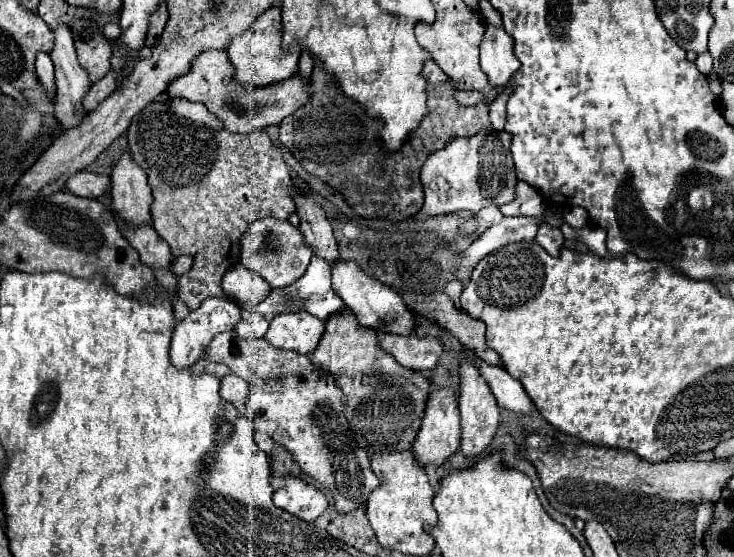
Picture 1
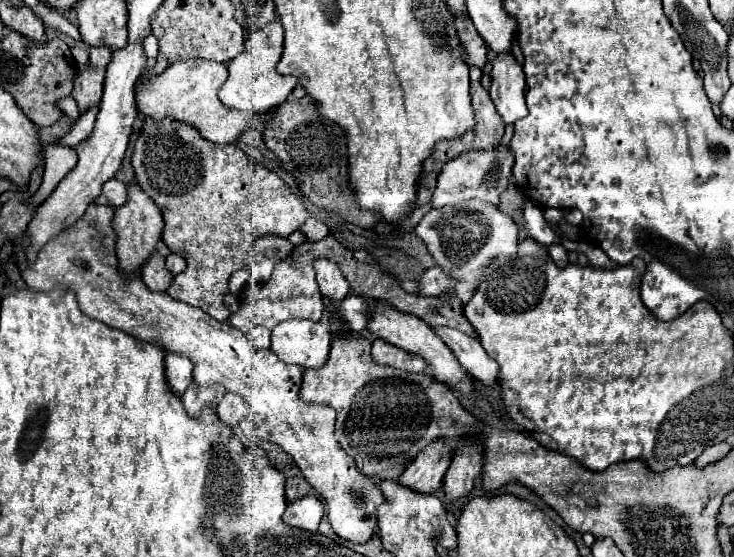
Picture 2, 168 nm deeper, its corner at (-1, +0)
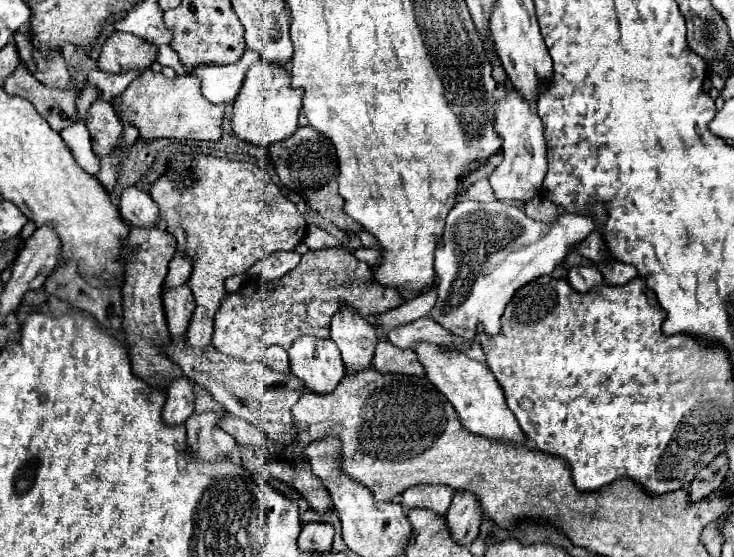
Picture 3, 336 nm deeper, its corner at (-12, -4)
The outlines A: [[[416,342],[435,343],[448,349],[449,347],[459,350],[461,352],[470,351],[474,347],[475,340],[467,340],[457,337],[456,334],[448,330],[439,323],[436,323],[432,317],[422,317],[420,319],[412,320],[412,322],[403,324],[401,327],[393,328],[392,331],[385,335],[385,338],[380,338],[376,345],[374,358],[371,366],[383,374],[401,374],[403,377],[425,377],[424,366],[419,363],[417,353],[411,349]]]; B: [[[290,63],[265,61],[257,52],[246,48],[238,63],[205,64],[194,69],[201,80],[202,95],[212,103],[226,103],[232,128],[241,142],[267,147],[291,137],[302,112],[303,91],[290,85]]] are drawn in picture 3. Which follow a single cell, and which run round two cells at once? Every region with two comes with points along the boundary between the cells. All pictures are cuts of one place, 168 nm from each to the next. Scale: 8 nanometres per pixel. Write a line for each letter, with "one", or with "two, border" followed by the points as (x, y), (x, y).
A: two, border (385, 337), (395, 346), (410, 348)
B: two, border (258, 57), (245, 72), (241, 87), (229, 107)

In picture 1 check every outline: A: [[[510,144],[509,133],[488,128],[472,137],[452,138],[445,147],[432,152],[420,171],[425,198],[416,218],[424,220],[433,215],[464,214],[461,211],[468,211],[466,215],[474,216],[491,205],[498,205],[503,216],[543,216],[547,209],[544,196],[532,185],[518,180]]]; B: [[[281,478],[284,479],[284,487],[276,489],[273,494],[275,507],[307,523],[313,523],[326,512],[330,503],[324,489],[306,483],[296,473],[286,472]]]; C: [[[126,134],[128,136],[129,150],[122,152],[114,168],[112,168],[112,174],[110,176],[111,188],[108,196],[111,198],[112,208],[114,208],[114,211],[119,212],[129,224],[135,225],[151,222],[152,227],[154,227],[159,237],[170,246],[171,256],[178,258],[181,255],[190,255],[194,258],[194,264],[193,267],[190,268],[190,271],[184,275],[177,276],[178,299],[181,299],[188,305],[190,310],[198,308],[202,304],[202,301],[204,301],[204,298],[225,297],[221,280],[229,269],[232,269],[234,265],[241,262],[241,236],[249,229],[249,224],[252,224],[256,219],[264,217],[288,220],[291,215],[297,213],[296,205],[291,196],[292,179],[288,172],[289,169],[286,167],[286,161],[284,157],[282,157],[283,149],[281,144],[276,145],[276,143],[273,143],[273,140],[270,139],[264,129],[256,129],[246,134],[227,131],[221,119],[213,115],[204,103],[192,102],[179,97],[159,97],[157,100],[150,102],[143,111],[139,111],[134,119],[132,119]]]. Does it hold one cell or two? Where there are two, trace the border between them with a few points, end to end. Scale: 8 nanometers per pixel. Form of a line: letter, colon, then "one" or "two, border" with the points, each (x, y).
A: two, border (519, 181), (515, 185), (514, 198), (499, 207)
B: one
C: two, border (129, 150), (135, 162), (147, 176), (152, 198), (150, 203), (151, 221)

